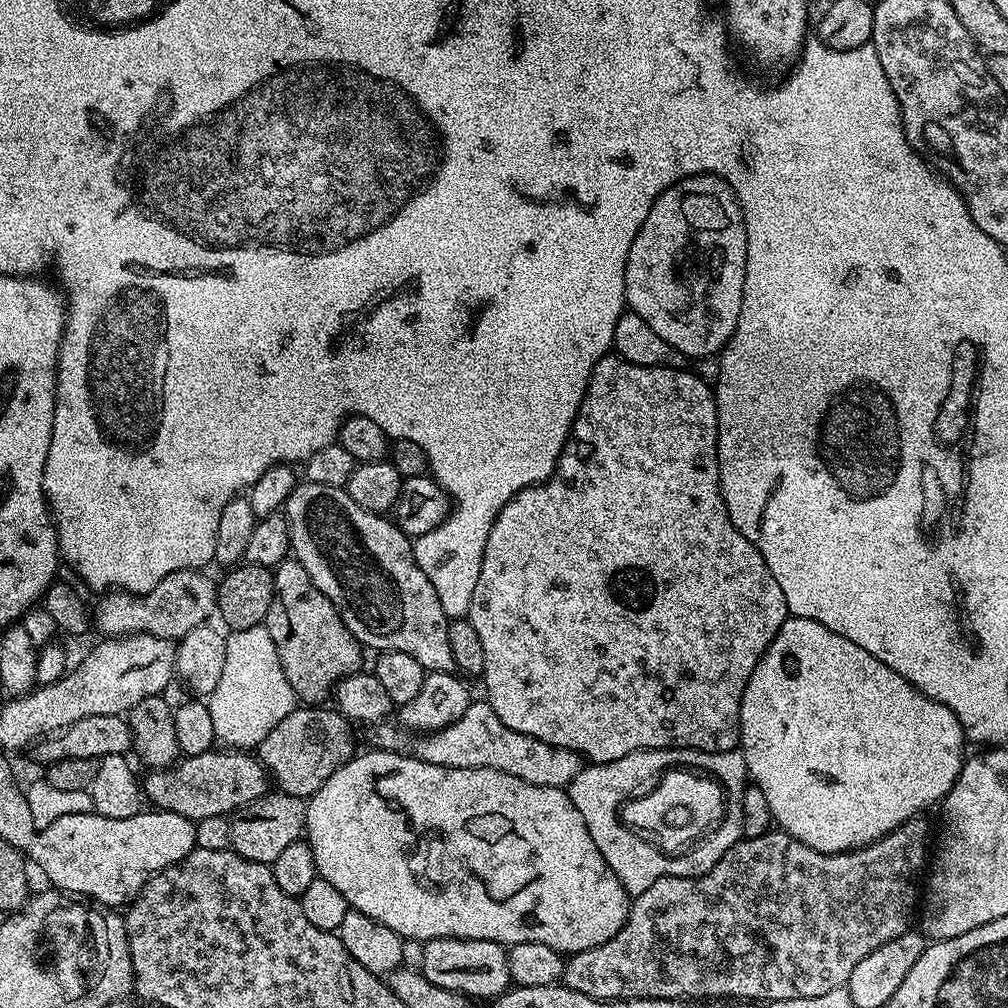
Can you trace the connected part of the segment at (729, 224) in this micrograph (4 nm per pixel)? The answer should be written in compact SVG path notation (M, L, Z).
M689 176L687 180L680 180L661 194L650 206L650 214L646 214L646 222L638 230L634 242L630 246L630 254L626 258L626 278L624 279L624 303L658 338L670 342L674 350L678 350L685 358L692 356L712 356L724 351L728 339L734 334L734 326L738 326L738 314L742 310L742 298L744 297L744 283L746 282L746 230L744 219L740 213L740 204L732 192L732 187L727 180L721 180L718 176Z

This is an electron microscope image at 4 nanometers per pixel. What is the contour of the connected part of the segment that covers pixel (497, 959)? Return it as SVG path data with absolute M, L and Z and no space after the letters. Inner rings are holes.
M453 936L446 938L434 938L433 940L423 941L422 966L419 971L424 973L424 977L434 986L442 986L442 990L451 992L461 992L469 998L476 996L489 996L495 998L508 991L512 984L510 978L510 966L508 965L508 953L505 945L489 940L459 940Z

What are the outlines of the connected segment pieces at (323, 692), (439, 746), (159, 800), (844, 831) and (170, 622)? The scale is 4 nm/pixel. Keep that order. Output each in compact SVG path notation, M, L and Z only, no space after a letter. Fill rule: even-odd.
M295 558L286 559L276 565L272 573L272 581L274 594L263 627L268 629L270 638L274 638L280 669L284 671L286 682L290 682L297 701L308 706L323 705L327 701L324 699L327 696L329 699L333 695L336 685L361 667L362 645L350 634L350 630L342 622L340 612L332 605L330 598L326 598L326 594L322 594L322 590L318 590L318 586L310 582L310 574L302 570L302 566Z
M473 699L466 714L462 714L462 718L458 718L454 723L447 724L436 732L417 735L415 739L410 752L419 760L447 768L502 770L534 786L567 789L582 767L582 757L576 752L550 746L526 734L518 734L518 730L510 730L510 726L506 726L502 718L498 718L498 714L494 714L492 707L483 699Z
M213 750L206 754L197 756L184 756L172 767L163 770L152 770L147 773L148 777L143 777L142 792L149 805L157 809L173 811L174 814L184 815L185 818L193 822L200 820L212 820L215 816L220 816L223 812L232 814L239 808L244 808L265 793L270 788L270 777L268 769L260 763L255 755L244 750Z
M789 616L784 621L768 649L762 654L758 666L754 666L754 674L750 674L750 682L746 682L740 703L739 747L743 751L744 765L748 767L751 783L762 790L773 821L783 831L798 838L798 842L819 852L852 852L856 848L865 848L912 817L921 815L925 811L923 808L930 807L935 800L936 803L943 801L964 765L964 744L966 745L964 727L949 708L919 692L913 684L906 682L906 678L902 678L902 674L894 674L894 670L890 670L886 662L878 662L878 658L874 658L874 654L869 654L867 650L862 650L862 646L854 646L850 638L842 638L842 634L826 630L822 622L801 616Z
M187 568L174 574L166 574L154 590L136 596L133 592L109 591L94 604L94 628L104 632L105 637L130 636L133 632L150 634L154 638L166 638L178 642L187 632L209 619L208 615L216 612L216 589L203 571Z

